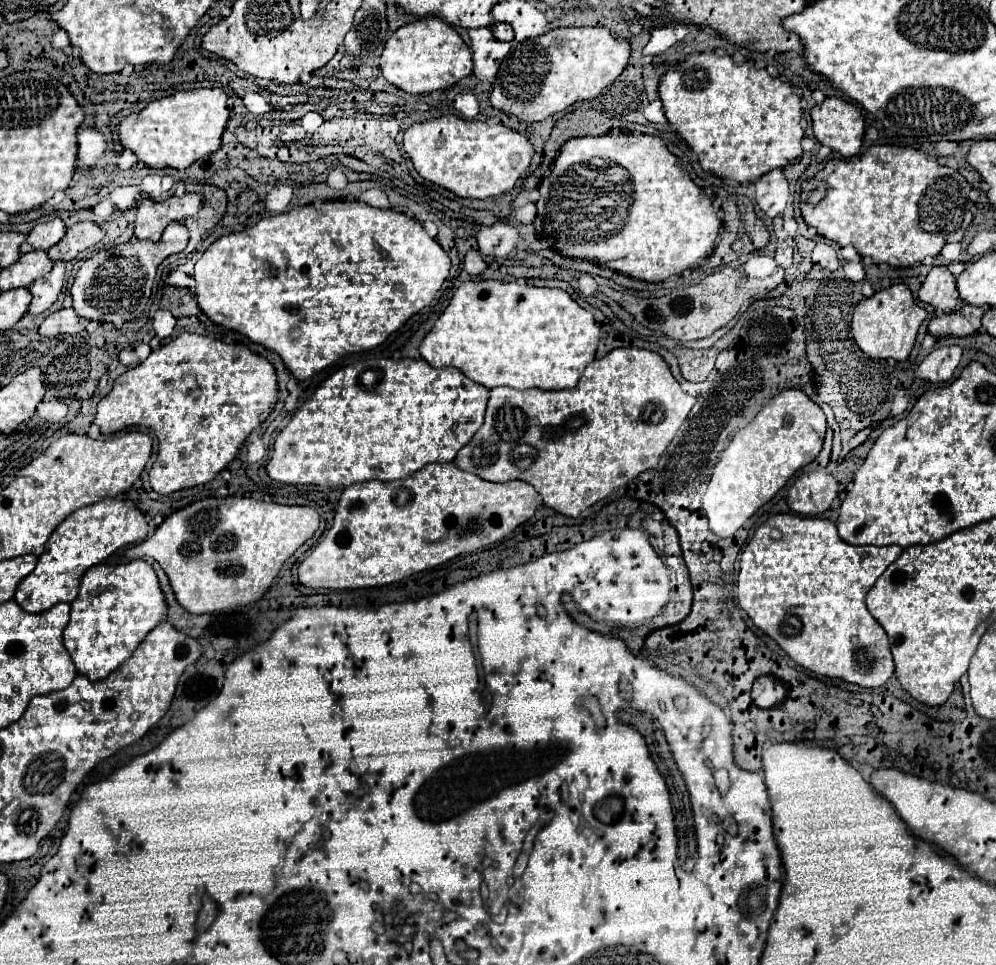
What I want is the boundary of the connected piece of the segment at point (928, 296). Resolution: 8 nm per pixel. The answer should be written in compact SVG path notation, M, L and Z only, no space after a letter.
M935 265L927 279L923 281L921 289L919 289L919 299L923 303L929 303L933 305L937 311L943 311L943 313L951 313L951 311L957 311L959 307L959 301L963 301L957 293L957 287L955 287L955 277L951 275L951 271L943 265Z

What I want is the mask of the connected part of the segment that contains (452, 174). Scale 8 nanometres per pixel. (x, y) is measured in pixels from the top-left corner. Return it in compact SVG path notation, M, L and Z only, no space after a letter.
M445 115L423 123L413 123L403 137L403 149L413 161L417 173L463 199L487 199L507 193L529 169L535 153L527 135L517 133L503 123L487 125L479 119L461 119Z

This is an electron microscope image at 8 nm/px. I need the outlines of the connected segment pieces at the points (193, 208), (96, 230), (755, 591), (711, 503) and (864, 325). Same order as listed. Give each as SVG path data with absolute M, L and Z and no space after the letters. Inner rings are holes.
M185 193L183 197L169 197L165 201L143 199L137 209L135 237L159 241L161 233L171 221L181 221L195 215L203 205L201 193Z
M81 221L75 223L67 229L65 237L53 245L47 255L51 261L71 261L75 259L81 251L93 247L95 243L99 243L105 237L105 231L91 221Z
M793 513L773 515L753 533L749 543L741 551L737 599L751 621L769 637L773 637L795 663L819 675L837 677L865 689L881 687L895 673L895 663L887 633L871 617L865 605L865 595L881 577L881 573L901 555L901 551L903 549L899 545L849 545L839 537L835 523L827 519L803 517Z
M787 389L775 395L747 427L737 431L713 469L709 487L703 495L703 511L709 529L717 537L731 537L741 529L743 523L801 467L819 455L825 429L825 413L803 391Z
M899 283L889 289L877 291L875 295L863 299L855 307L853 321L851 321L851 333L853 333L855 343L865 355L873 359L893 357L895 361L905 361L915 345L919 325L923 323L925 317L927 317L927 311L915 303L911 289L905 283Z

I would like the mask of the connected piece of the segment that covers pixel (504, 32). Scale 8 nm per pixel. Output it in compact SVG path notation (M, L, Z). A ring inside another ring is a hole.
M495 23L493 27L493 35L499 39L499 41L513 41L513 29L511 29L511 25L507 25L507 23Z

